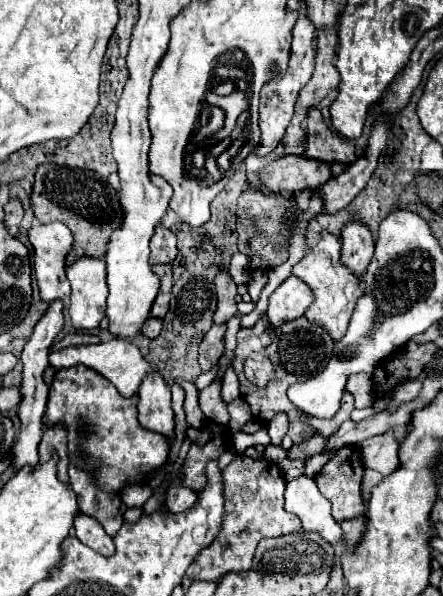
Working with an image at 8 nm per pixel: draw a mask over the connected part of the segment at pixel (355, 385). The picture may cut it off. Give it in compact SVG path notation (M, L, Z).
M355 374L347 382L347 392L353 394L355 398L355 408L365 408L371 404L373 394L373 378L371 374Z

